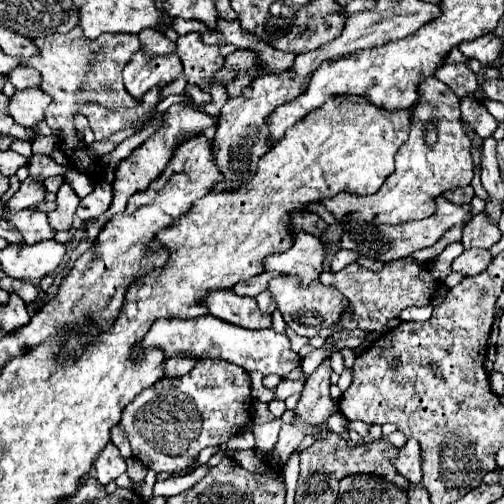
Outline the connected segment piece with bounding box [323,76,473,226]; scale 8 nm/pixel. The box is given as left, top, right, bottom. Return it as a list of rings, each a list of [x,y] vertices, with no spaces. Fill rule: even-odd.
[[[427,76],[417,88],[419,100],[413,104],[409,140],[395,154],[395,172],[385,184],[369,196],[355,196],[351,192],[339,192],[331,200],[323,200],[323,206],[343,222],[354,219],[367,224],[403,224],[411,220],[423,220],[435,210],[435,198],[451,188],[467,186],[473,178],[471,140],[465,134],[459,116],[459,98],[435,76]],[[433,126],[437,142],[425,142],[425,128]]]

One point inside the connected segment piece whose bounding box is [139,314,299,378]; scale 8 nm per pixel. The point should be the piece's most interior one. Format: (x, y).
(266, 351)

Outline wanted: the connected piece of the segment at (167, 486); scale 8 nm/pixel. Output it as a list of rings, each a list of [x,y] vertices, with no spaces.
[[[203,464],[199,468],[195,468],[195,472],[187,474],[187,476],[179,476],[179,478],[172,478],[165,481],[157,481],[154,485],[154,496],[175,496],[179,492],[185,492],[189,486],[197,484],[207,472],[209,472],[209,464]]]

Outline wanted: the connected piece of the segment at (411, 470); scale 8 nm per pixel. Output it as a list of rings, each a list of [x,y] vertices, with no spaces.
[[[407,440],[403,448],[397,450],[397,456],[393,460],[393,466],[399,474],[403,474],[409,482],[419,484],[421,482],[421,456],[419,456],[419,444],[415,440]]]

